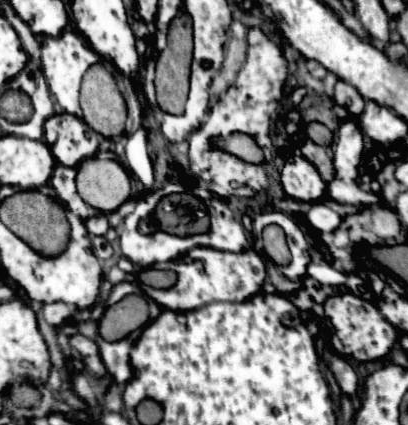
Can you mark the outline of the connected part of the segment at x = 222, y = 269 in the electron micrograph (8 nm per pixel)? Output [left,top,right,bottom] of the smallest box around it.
[141,248,267,312]

